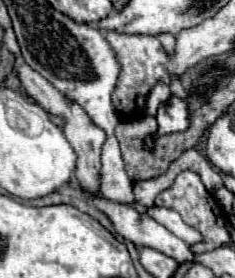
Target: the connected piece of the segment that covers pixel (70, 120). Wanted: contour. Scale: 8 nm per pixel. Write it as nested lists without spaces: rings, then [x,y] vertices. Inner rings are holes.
[[[25,62],[19,64],[19,78],[21,84],[25,86],[27,94],[37,100],[37,104],[41,108],[45,108],[49,114],[63,118],[63,132],[65,138],[69,140],[69,144],[73,146],[73,150],[77,152],[77,172],[75,172],[75,180],[79,190],[87,192],[87,194],[99,194],[99,186],[101,186],[101,146],[105,142],[105,130],[99,128],[97,124],[93,124],[93,120],[87,116],[87,112],[75,102],[71,100],[67,94],[59,92],[53,84],[49,84],[49,80],[45,80],[43,76],[37,76],[37,72],[33,72]]]

